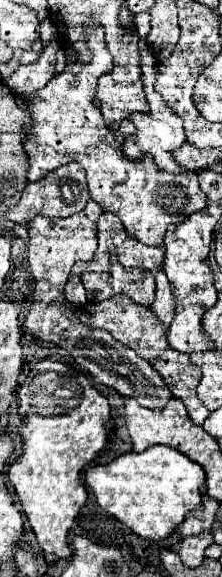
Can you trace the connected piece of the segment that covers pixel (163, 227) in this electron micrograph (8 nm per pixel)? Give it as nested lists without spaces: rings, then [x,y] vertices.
[[[102,28],[86,32],[92,62],[82,68],[78,64],[78,52],[70,44],[62,42],[62,50],[74,56],[74,64],[66,64],[64,72],[50,80],[42,90],[30,96],[16,96],[22,108],[26,106],[34,118],[30,134],[24,140],[24,150],[30,160],[28,180],[36,182],[50,170],[56,170],[62,164],[78,162],[88,174],[90,198],[104,210],[120,216],[126,232],[140,240],[142,244],[154,246],[162,244],[164,234],[170,226],[180,224],[186,216],[206,208],[206,196],[198,186],[198,176],[194,172],[168,174],[158,168],[150,156],[144,154],[142,160],[128,160],[122,152],[122,142],[128,136],[134,136],[136,128],[118,128],[108,130],[100,110],[92,104],[96,96],[98,76],[110,72],[112,56],[106,50],[102,40]]]

